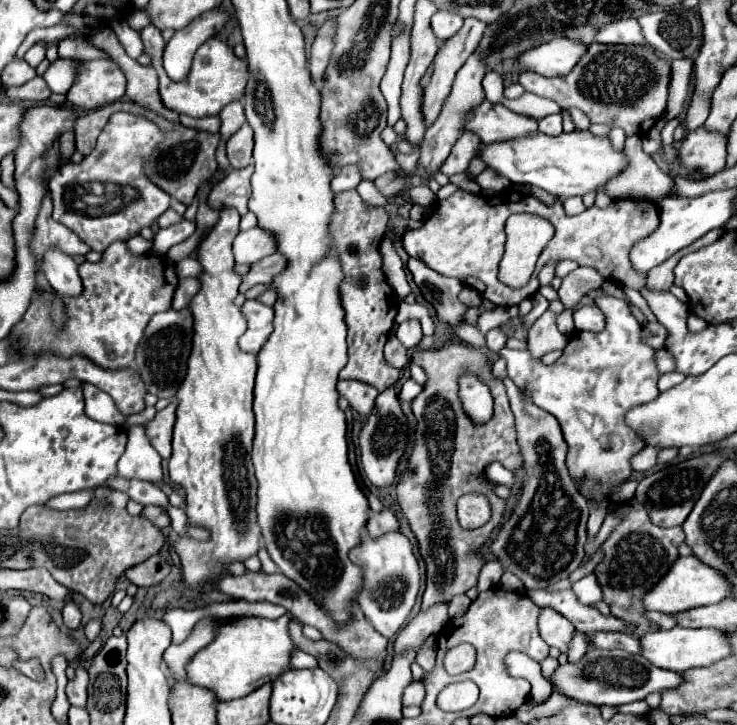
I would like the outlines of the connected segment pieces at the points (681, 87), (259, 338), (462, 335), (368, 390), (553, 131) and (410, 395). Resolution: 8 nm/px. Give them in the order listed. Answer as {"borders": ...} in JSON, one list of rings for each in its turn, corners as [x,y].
{"borders":[[[[675,60],[671,62],[671,80],[669,80],[669,102],[665,110],[665,120],[675,118],[683,108],[689,92],[689,82],[691,82],[691,70],[693,62],[687,60]]],[[[247,300],[243,304],[243,314],[249,326],[247,332],[239,338],[239,346],[257,354],[273,332],[273,308],[261,304],[259,300]]],[[[462,324],[453,328],[453,333],[461,340],[466,341],[477,348],[485,348],[485,335],[483,335],[475,326]]],[[[339,380],[337,382],[337,392],[339,396],[343,396],[349,406],[353,410],[357,410],[363,416],[369,416],[373,406],[375,406],[375,398],[377,398],[377,388],[359,380]]],[[[551,114],[551,116],[545,116],[545,118],[541,118],[541,120],[539,120],[539,132],[549,134],[549,136],[559,136],[559,134],[563,132],[561,122],[563,122],[561,114]]],[[[409,378],[409,380],[405,380],[405,384],[403,384],[401,392],[399,392],[399,400],[401,402],[411,402],[419,392],[421,392],[421,386],[413,378]]]]}

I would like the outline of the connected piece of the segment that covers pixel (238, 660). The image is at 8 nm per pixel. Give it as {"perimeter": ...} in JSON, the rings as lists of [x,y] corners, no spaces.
{"perimeter":[[[287,614],[277,620],[249,616],[223,624],[217,638],[209,646],[199,650],[187,664],[189,682],[213,690],[219,700],[233,700],[251,694],[261,684],[275,680],[291,666],[291,652],[297,646],[293,644],[287,626]]]}

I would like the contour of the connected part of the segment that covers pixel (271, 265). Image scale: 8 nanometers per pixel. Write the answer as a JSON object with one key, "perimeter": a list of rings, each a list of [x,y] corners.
{"perimeter":[[[271,254],[263,258],[259,264],[251,266],[249,272],[243,276],[243,284],[241,284],[243,294],[255,284],[271,284],[273,276],[279,274],[279,270],[283,270],[283,258],[279,258],[279,254]]]}

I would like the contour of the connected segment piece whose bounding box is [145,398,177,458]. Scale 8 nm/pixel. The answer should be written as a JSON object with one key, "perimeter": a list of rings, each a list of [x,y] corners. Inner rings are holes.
{"perimeter":[[[177,398],[167,408],[157,412],[157,416],[149,424],[145,424],[147,436],[161,458],[171,456],[171,434],[173,434],[173,424],[175,424],[175,408],[177,408]]]}

